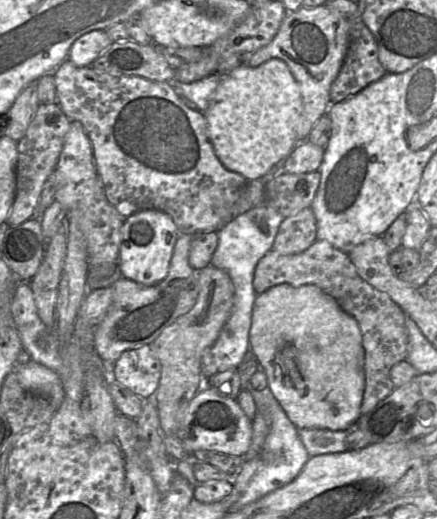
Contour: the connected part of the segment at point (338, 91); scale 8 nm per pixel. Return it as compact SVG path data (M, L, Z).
M360 17L349 20L349 47L344 63L331 85L331 103L360 92L387 72L378 57L378 45Z

